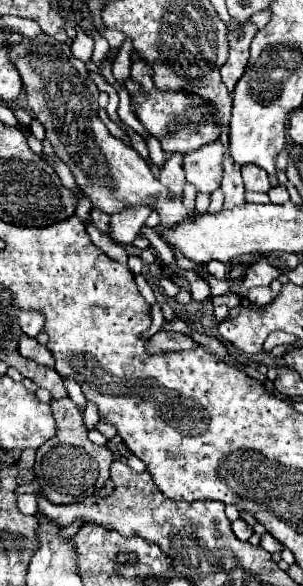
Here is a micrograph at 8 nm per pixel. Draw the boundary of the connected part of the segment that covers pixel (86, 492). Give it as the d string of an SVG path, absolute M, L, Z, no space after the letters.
M71 398L51 400L53 418L57 422L57 434L47 440L35 458L35 478L41 484L43 494L53 504L73 504L85 500L85 496L93 496L103 488L109 478L109 466L113 462L113 454L107 446L97 446L87 438L87 428L83 420L83 412Z

